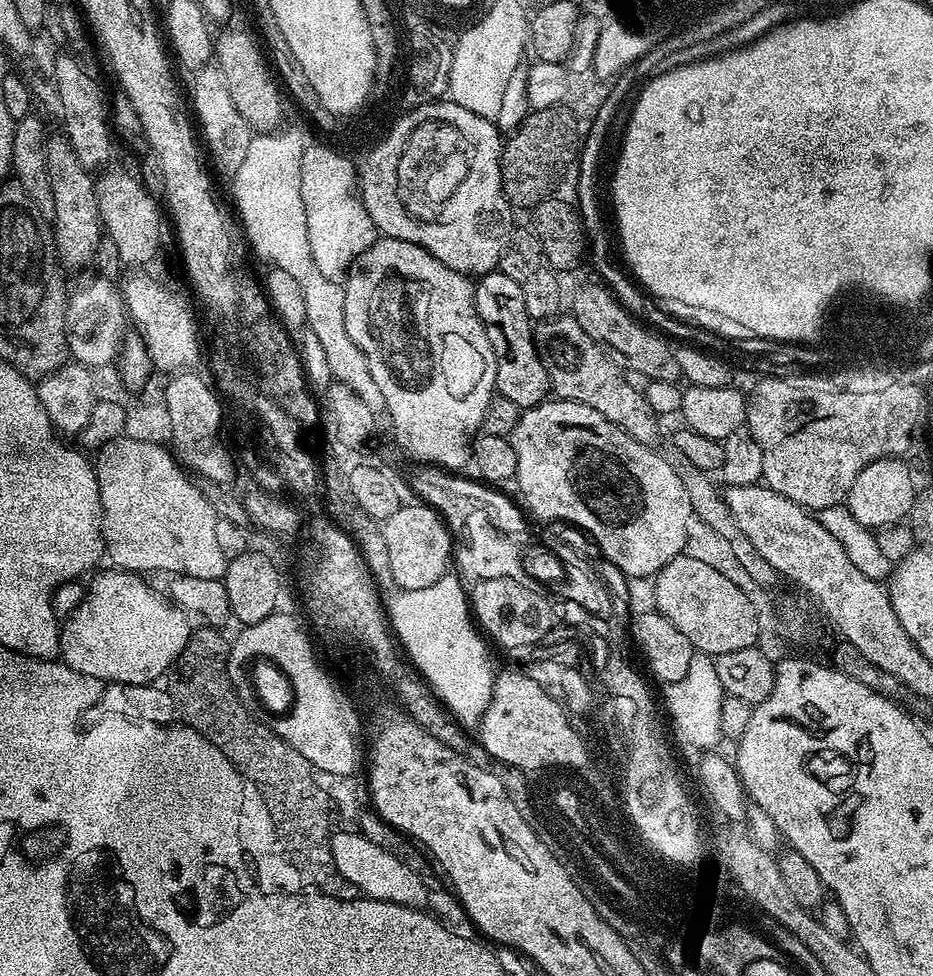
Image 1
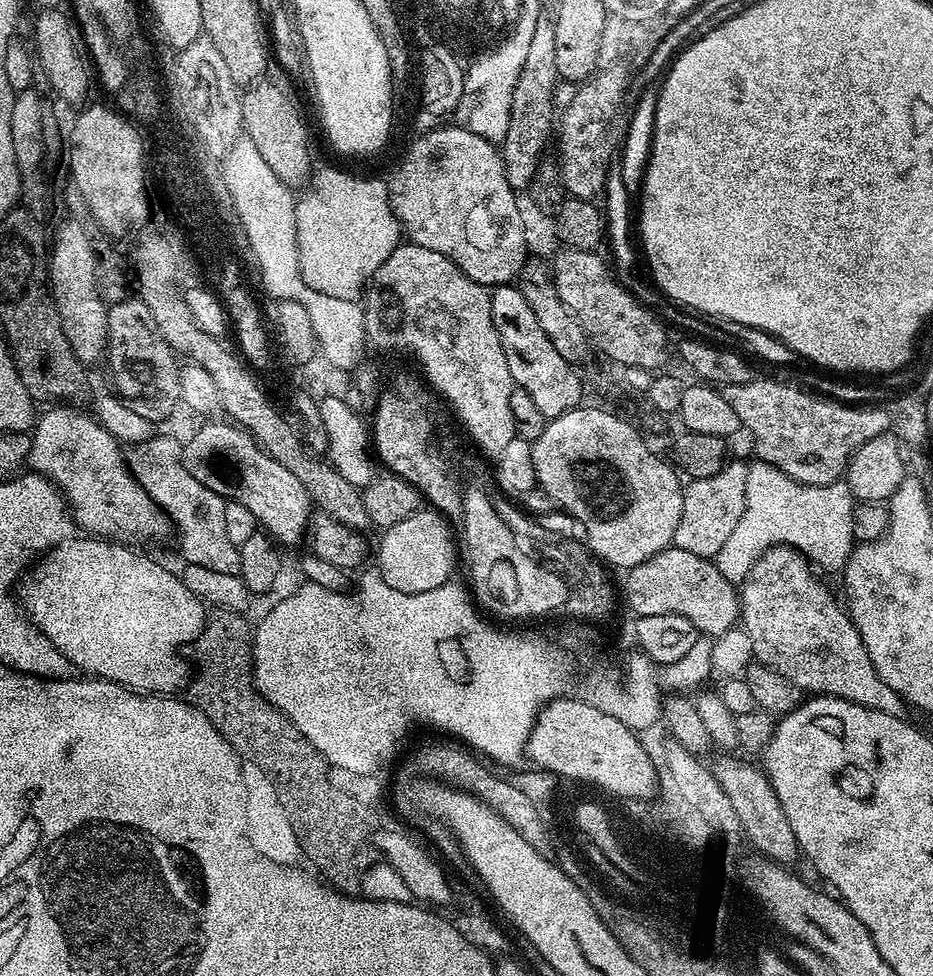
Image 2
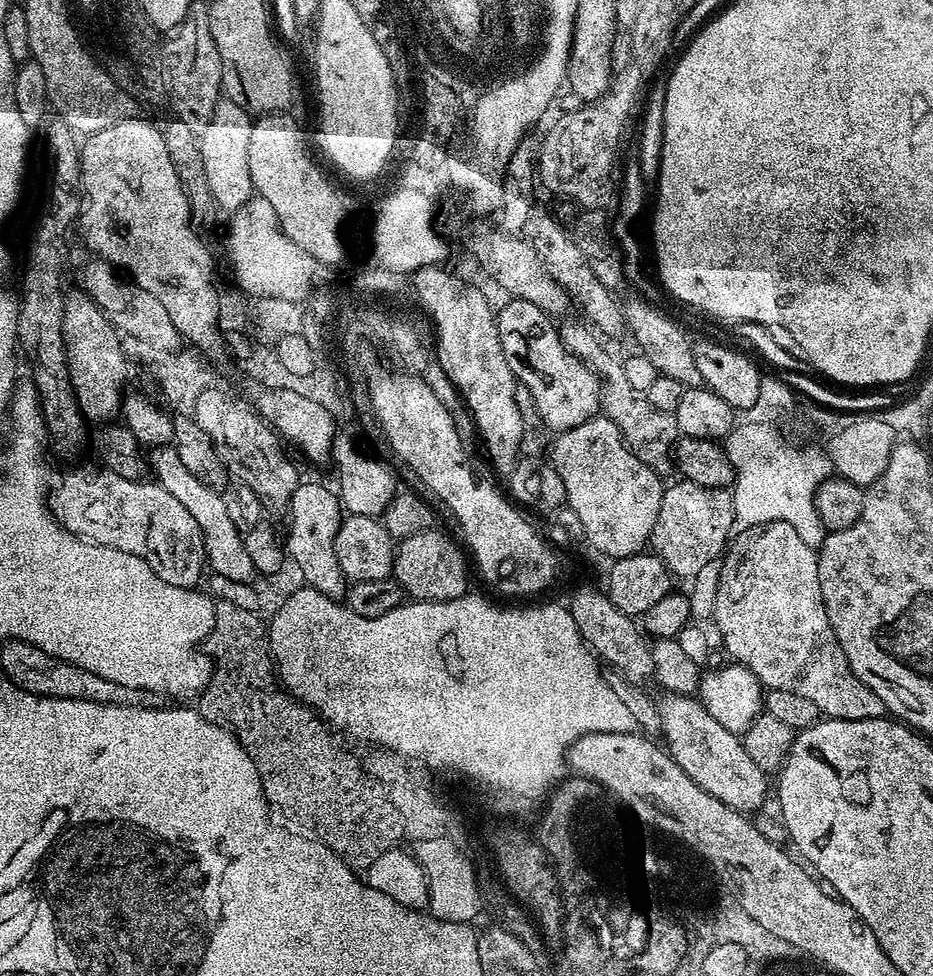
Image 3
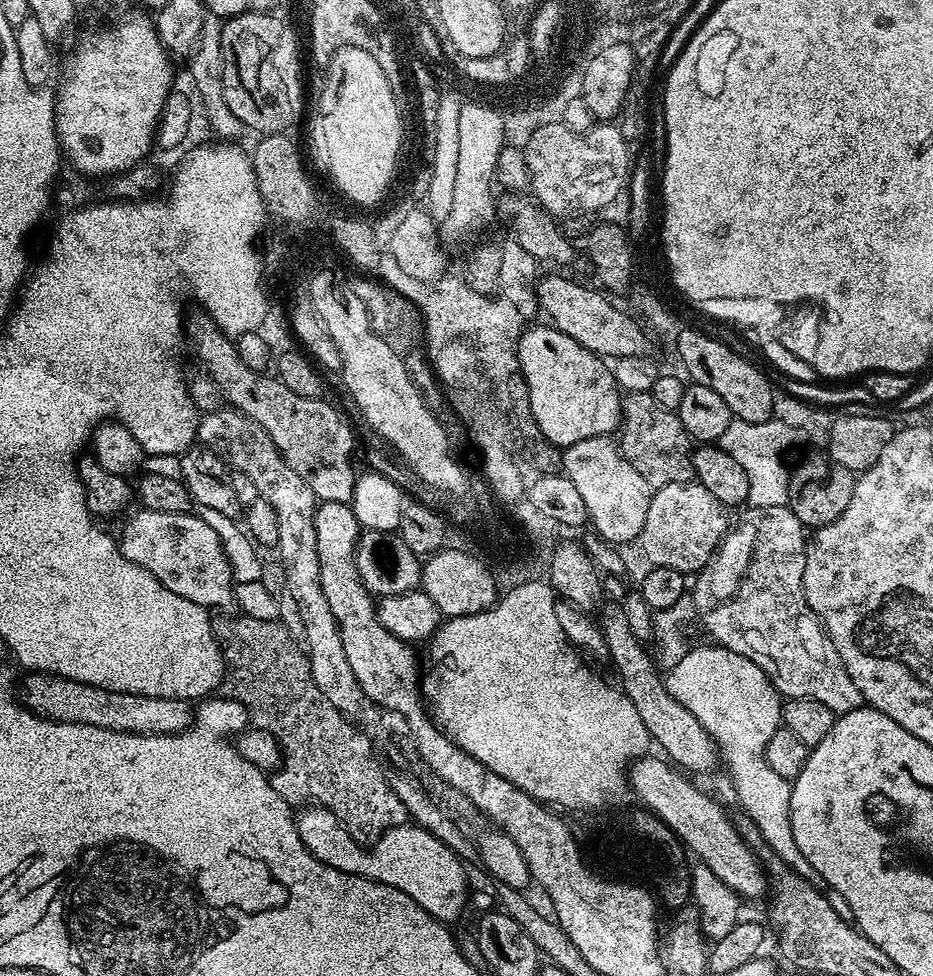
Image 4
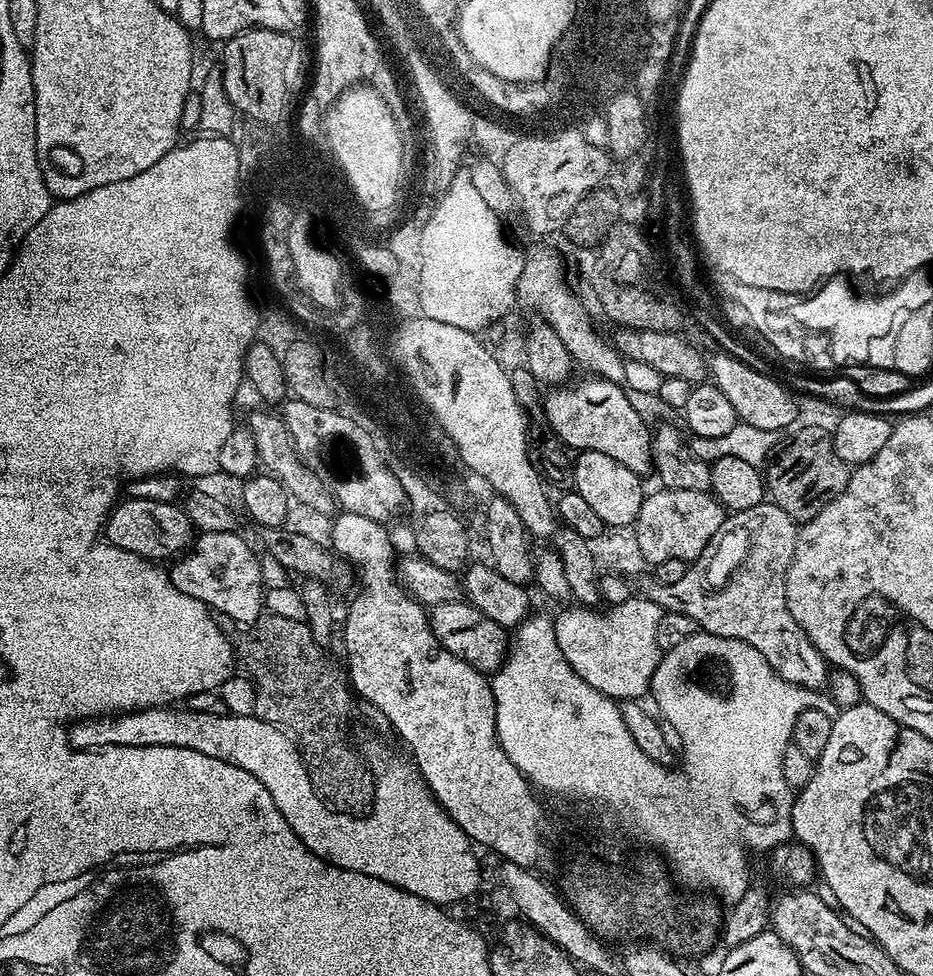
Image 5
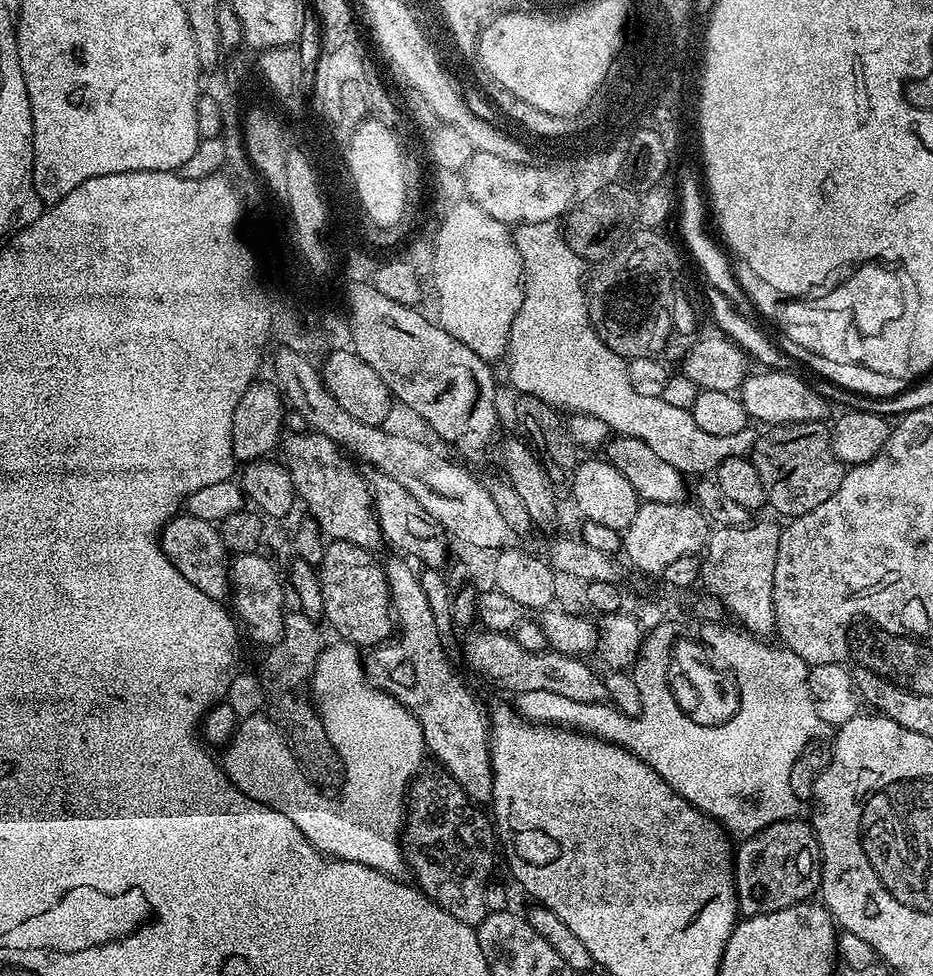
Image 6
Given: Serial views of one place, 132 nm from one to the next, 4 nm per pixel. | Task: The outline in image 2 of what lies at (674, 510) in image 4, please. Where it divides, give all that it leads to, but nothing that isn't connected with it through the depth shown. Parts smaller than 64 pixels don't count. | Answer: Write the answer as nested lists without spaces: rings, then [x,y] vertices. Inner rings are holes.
[[[729,459],[718,474],[701,480],[688,480],[684,488],[682,518],[678,522],[678,530],[674,530],[672,544],[692,554],[715,558],[746,510],[747,473],[745,461]]]

